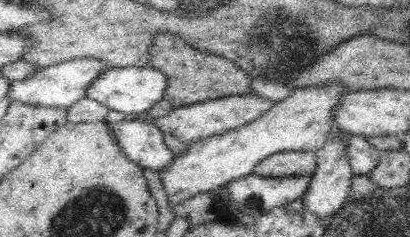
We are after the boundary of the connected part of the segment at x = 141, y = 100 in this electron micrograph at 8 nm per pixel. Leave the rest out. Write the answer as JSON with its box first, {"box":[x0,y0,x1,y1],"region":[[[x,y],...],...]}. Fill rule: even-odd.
{"box":[86,67,168,114],"region":[[[112,67],[106,68],[103,74],[100,74],[94,82],[90,84],[86,95],[98,103],[119,111],[124,114],[138,114],[149,109],[158,101],[163,99],[166,88],[168,87],[168,78],[161,71],[154,67]]]}

